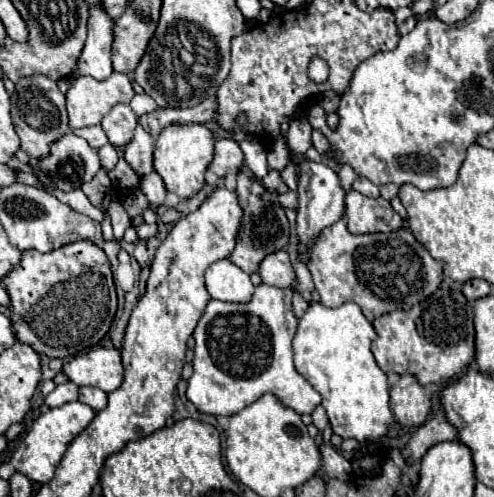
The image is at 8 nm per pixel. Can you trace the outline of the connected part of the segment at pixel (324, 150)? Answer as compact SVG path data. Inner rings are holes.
M313 131L313 147L315 147L323 157L331 151L331 145L329 145L329 141L325 139L325 135L323 135L321 131Z

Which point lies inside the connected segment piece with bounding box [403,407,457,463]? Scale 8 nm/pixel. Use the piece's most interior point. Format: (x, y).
(437, 429)

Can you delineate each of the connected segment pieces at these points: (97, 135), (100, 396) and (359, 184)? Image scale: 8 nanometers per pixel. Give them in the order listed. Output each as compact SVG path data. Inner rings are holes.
M95 125L95 127L83 127L83 129L73 129L73 133L79 135L79 137L83 137L93 149L99 149L99 147L107 145L105 131L99 125Z
M81 387L79 401L93 407L95 411L101 411L107 405L107 393L97 387Z
M357 177L355 183L353 183L353 189L359 191L359 193L363 193L363 195L367 195L367 197L379 197L379 187L373 185L373 183L371 183L369 179L365 179L365 177Z

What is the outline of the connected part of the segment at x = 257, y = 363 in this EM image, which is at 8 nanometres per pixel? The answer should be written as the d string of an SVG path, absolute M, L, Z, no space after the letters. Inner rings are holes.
M271 285L255 287L253 299L245 305L237 303L223 303L223 301L209 301L203 317L195 327L195 357L193 357L193 377L189 379L187 399L201 411L209 415L225 415L231 417L239 413L243 407L251 405L265 393L275 395L281 405L303 413L313 413L313 409L321 403L321 395L313 389L313 385L295 371L293 365L293 349L291 341L297 331L297 319L291 311L291 289L277 289Z

